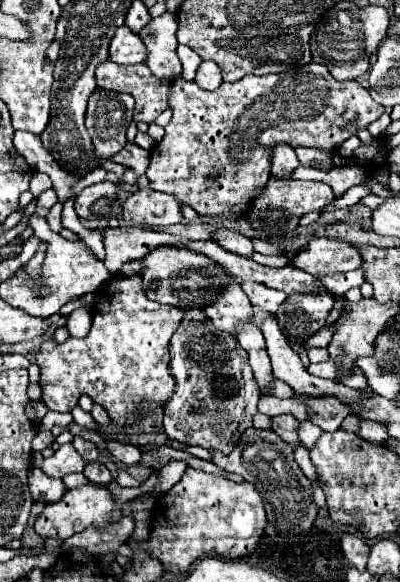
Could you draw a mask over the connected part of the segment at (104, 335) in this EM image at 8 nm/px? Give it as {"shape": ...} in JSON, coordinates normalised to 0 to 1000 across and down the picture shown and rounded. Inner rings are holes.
{"shape":[[[278,474],[273,485],[258,491],[253,505],[238,505],[238,526],[233,526],[233,557],[218,581],[183,581],[173,577],[163,588],[143,591],[133,584],[118,584],[103,591],[88,625],[103,632],[103,674],[108,691],[133,708],[178,708],[203,677],[218,677],[238,694],[253,694],[278,722],[298,732],[333,732],[348,718],[368,715],[373,704],[363,704],[363,694],[378,694],[378,704],[408,701],[433,677],[438,656],[423,643],[423,584],[433,570],[443,567],[448,553],[458,550],[458,533],[443,526],[403,526],[393,519],[378,519],[353,491],[353,474]]]}

